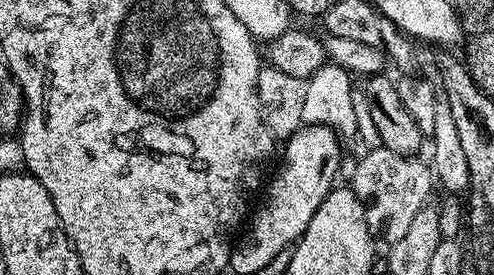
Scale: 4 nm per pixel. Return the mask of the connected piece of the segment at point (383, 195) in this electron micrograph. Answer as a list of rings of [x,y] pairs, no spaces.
[[[386,148],[368,150],[363,156],[356,164],[349,184],[364,206],[369,232],[390,244],[407,234],[412,219],[426,207],[435,178],[432,169],[416,157],[397,155]]]

